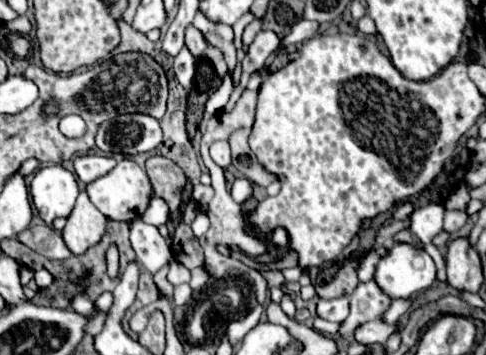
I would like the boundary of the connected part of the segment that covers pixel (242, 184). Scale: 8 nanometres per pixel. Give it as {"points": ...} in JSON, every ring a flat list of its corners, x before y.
{"points":[[235,179,231,189,231,195,235,201,239,201,240,204,245,203,247,199,253,197,253,187,247,179]]}

